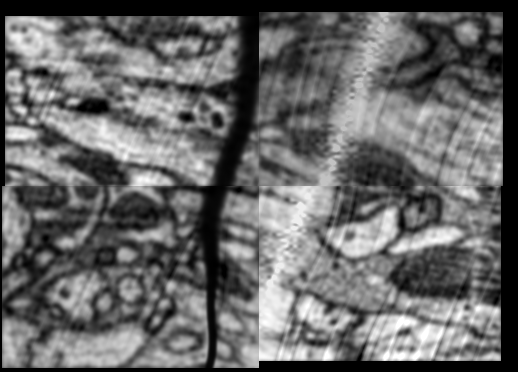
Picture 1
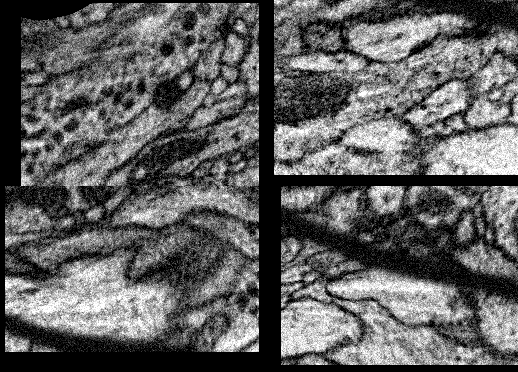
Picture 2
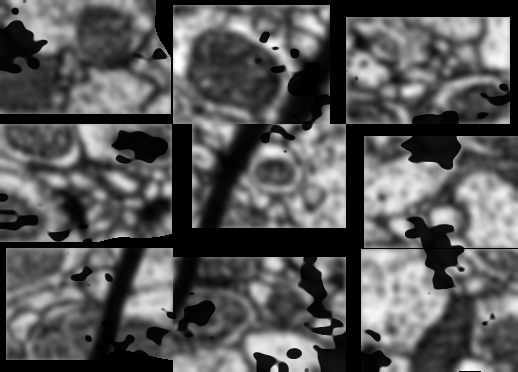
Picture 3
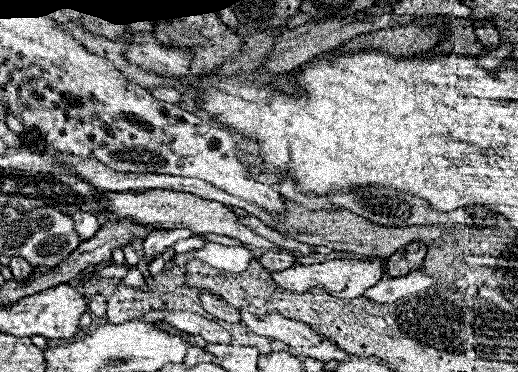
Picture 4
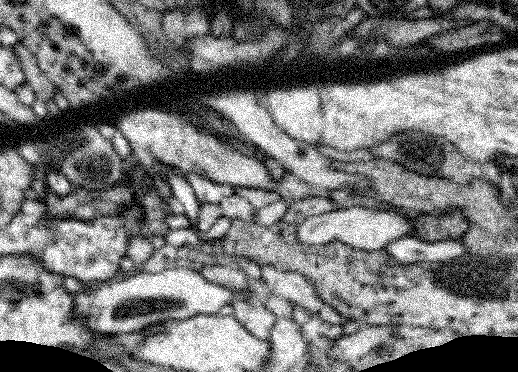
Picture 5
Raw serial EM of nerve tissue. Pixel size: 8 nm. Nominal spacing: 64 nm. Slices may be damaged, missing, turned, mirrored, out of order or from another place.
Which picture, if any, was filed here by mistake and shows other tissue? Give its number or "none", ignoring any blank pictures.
3

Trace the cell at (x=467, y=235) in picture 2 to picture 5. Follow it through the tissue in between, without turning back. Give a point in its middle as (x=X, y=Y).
(x=60, y=187)

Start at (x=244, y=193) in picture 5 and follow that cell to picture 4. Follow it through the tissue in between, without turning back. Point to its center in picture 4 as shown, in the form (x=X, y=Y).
(x=215, y=239)

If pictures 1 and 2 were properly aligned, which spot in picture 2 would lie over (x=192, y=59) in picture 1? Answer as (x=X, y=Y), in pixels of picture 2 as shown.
(x=78, y=39)

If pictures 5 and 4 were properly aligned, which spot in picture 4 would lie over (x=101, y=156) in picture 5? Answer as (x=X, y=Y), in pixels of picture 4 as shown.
(x=65, y=233)

